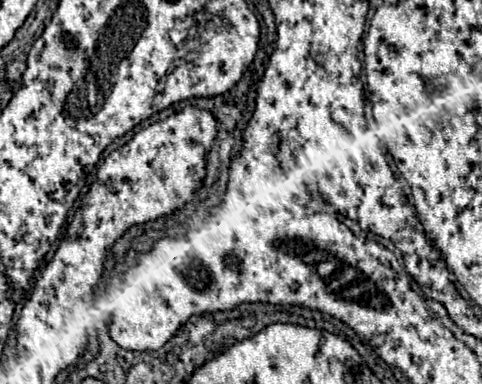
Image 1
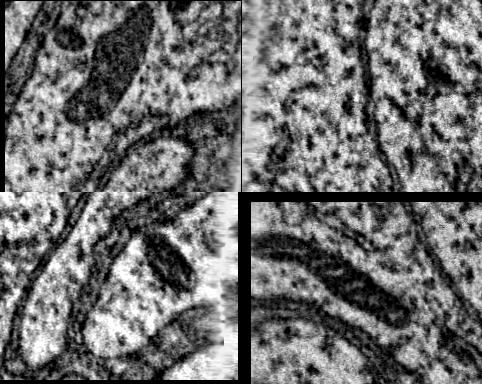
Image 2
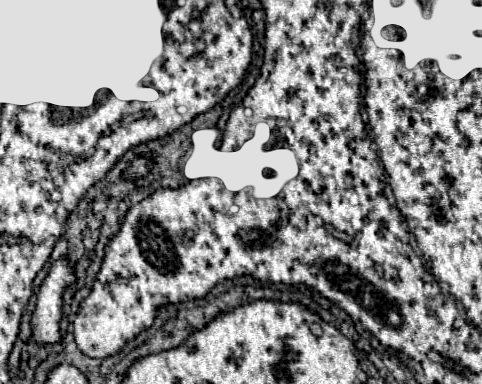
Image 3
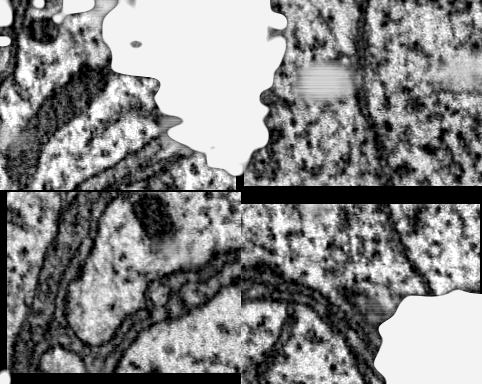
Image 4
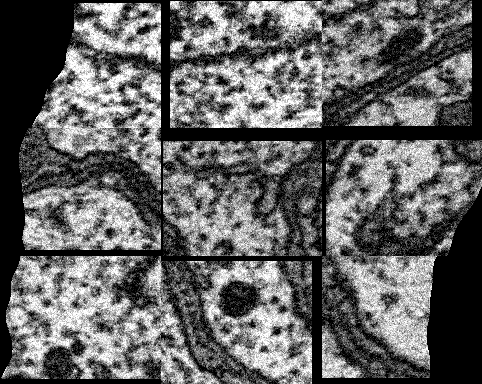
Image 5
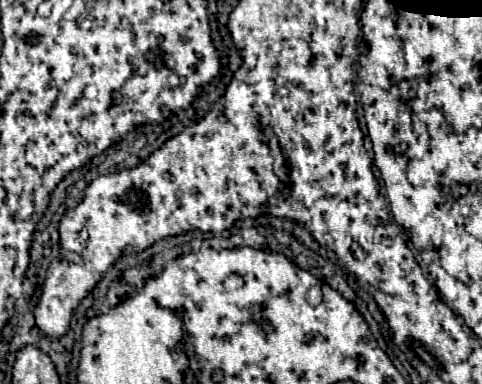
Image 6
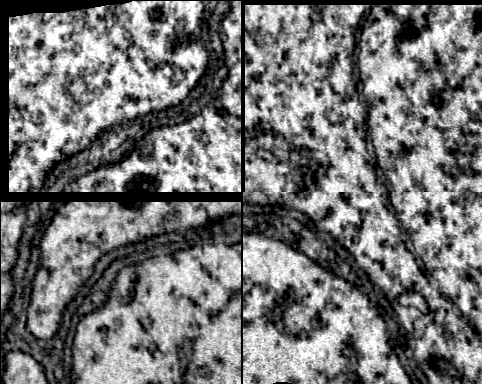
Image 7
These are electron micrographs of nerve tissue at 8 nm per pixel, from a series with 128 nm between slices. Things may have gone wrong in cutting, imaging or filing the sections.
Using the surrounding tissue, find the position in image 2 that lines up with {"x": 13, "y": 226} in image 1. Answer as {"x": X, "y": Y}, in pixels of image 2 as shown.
{"x": 15, "y": 224}

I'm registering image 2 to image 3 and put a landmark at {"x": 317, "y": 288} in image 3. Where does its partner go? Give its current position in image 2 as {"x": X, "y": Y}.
{"x": 327, "y": 292}

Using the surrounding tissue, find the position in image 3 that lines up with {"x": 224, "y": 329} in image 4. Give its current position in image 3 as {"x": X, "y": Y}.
{"x": 217, "y": 340}

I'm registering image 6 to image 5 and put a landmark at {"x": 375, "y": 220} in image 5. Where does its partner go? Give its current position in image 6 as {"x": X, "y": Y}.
{"x": 244, "y": 322}

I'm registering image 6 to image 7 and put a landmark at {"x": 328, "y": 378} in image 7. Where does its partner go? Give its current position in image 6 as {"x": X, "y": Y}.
{"x": 327, "y": 379}

